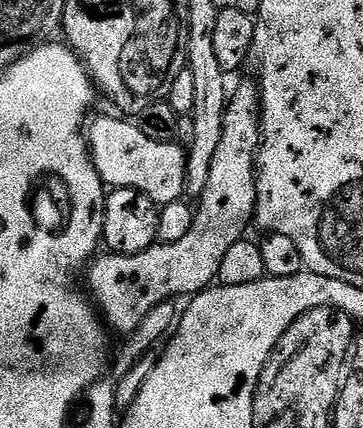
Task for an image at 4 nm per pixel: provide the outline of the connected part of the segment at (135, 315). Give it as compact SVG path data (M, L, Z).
M245 82L229 95L229 103L223 116L223 137L219 140L219 149L215 152L211 164L211 180L201 193L195 206L193 223L187 236L175 240L175 244L162 242L147 248L138 254L114 254L105 252L88 267L87 290L91 295L106 327L114 335L128 336L133 333L151 308L170 300L178 300L184 294L196 296L202 290L208 290L217 282L219 264L223 264L223 255L231 249L231 244L246 237L245 229L251 226L257 212L257 152L261 149L261 92L256 85Z

